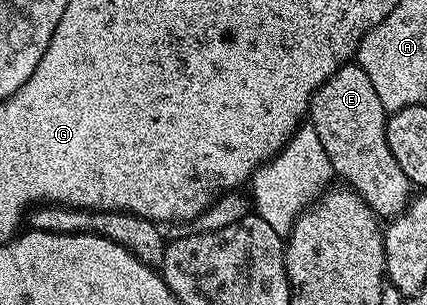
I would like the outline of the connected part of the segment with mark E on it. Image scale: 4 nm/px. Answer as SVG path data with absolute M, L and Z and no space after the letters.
M355 61L344 63L314 93L307 116L315 133L319 133L319 142L331 161L334 176L346 179L349 182L346 184L362 195L378 217L398 215L411 198L407 173L399 169L399 161L395 161L391 145L387 145L386 118L385 106L379 101L379 93L375 93L375 85L371 85L371 77Z

